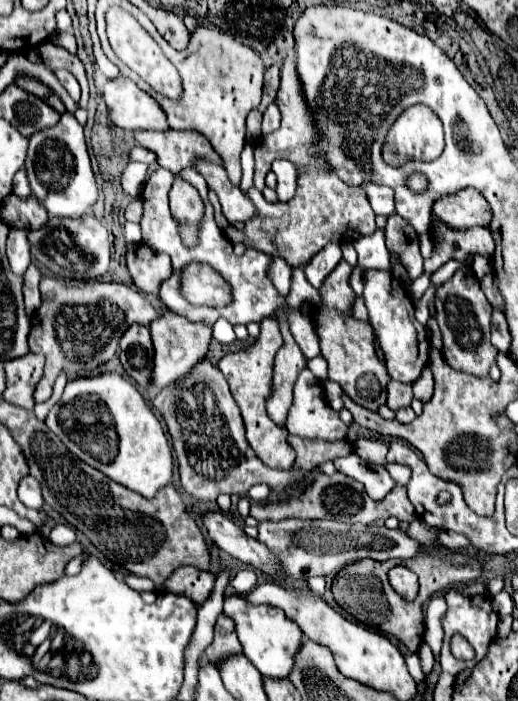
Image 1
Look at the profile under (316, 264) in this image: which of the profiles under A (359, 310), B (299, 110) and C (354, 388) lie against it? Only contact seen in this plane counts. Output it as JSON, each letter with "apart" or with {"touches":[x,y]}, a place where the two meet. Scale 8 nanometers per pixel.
{"A":"apart","B":{"touches":[321,249]},"C":{"touches":[331,273]}}

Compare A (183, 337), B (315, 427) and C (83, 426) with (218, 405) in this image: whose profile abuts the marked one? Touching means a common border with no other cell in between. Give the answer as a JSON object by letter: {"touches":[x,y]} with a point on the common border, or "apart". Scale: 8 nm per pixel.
{"A":{"touches":[184,374]},"B":{"touches":[315,438]},"C":{"touches":[164,429]}}

